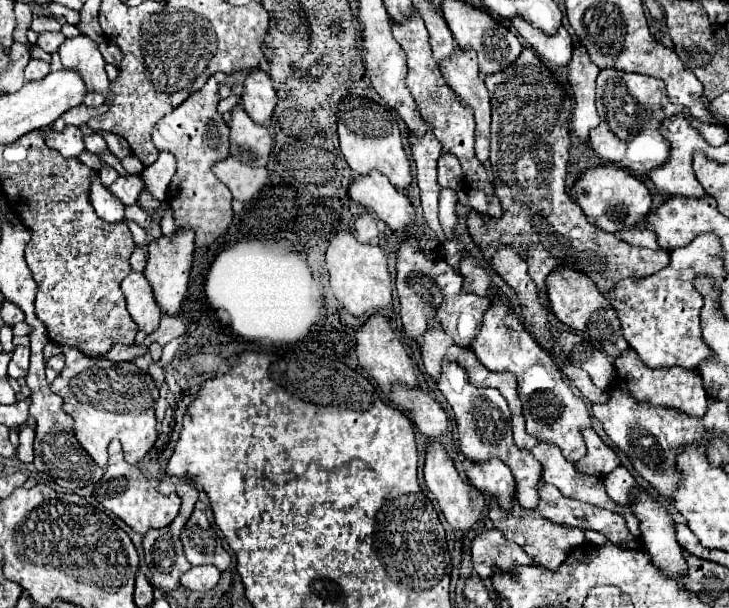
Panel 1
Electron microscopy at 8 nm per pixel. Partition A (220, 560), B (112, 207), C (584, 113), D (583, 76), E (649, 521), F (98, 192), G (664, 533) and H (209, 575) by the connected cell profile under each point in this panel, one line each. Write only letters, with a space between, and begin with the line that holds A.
A
B F
C D
E G
H

